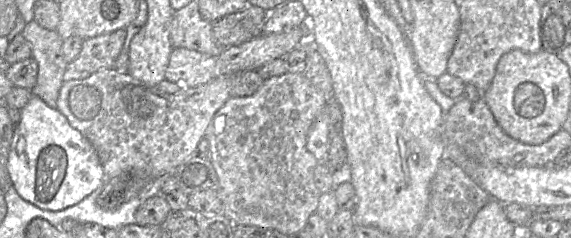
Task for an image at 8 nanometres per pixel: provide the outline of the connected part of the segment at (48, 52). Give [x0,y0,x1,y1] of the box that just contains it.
[22,20,69,109]

